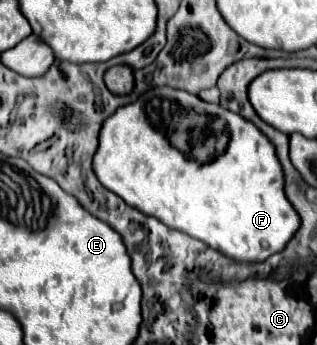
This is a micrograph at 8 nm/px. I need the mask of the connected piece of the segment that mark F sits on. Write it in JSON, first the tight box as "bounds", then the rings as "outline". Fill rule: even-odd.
{"bounds":[94,86,300,262],"outline":[[[160,86],[160,88],[148,90],[136,102],[118,108],[104,122],[104,126],[100,130],[100,146],[98,146],[98,152],[94,156],[94,172],[96,172],[98,180],[104,184],[104,188],[108,188],[114,194],[118,194],[120,198],[124,198],[130,206],[138,208],[140,212],[144,212],[148,216],[154,216],[154,218],[162,220],[168,228],[186,232],[188,236],[192,236],[196,240],[202,240],[204,244],[208,244],[210,248],[216,248],[218,252],[224,252],[224,256],[228,256],[232,260],[240,260],[240,262],[264,262],[268,256],[272,256],[276,252],[282,252],[284,246],[288,244],[288,240],[292,240],[292,236],[300,228],[300,216],[294,210],[294,206],[290,204],[290,200],[284,196],[284,170],[282,170],[280,160],[276,160],[276,148],[272,148],[270,140],[250,120],[244,120],[240,114],[228,112],[226,108],[220,108],[220,104],[204,102],[198,96],[192,96],[192,94],[184,92],[184,90],[174,90],[170,86]],[[172,110],[186,110],[188,112],[188,124],[178,122],[172,116]]]}

